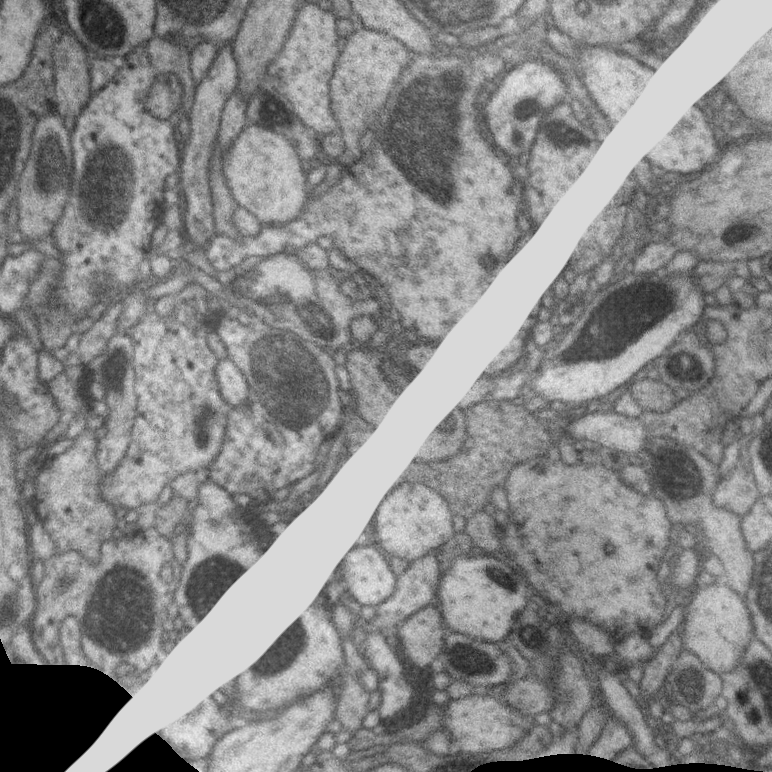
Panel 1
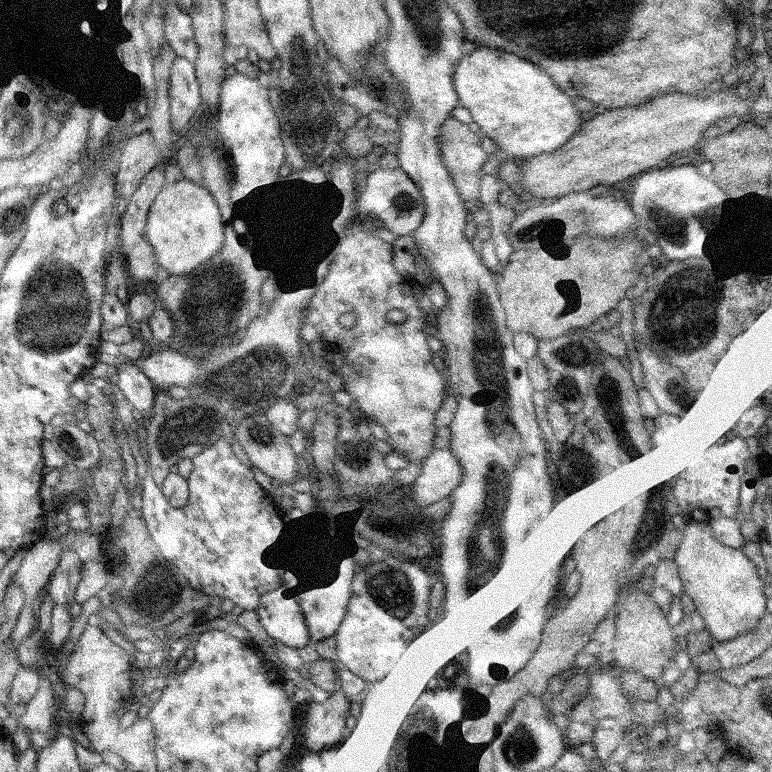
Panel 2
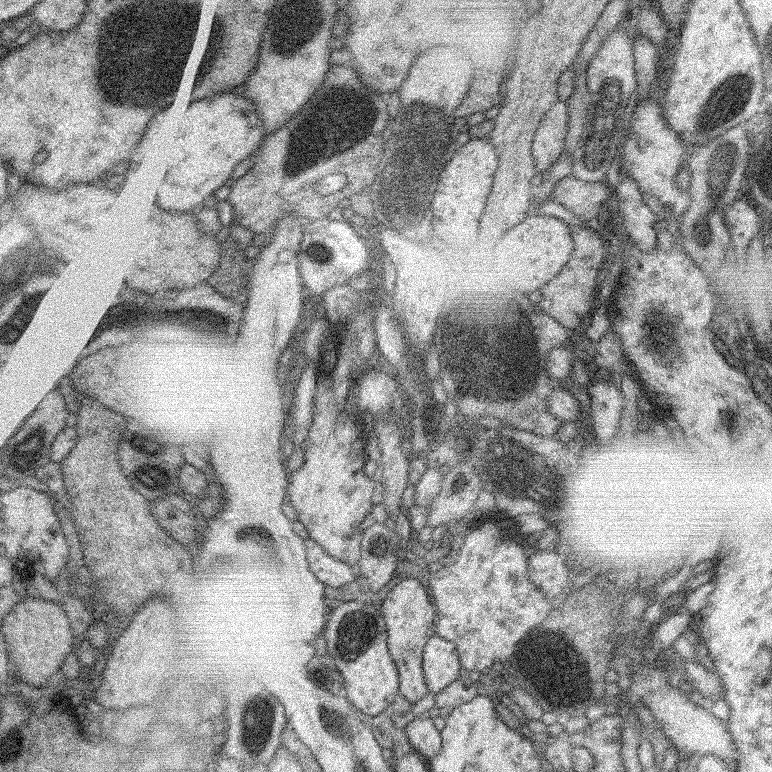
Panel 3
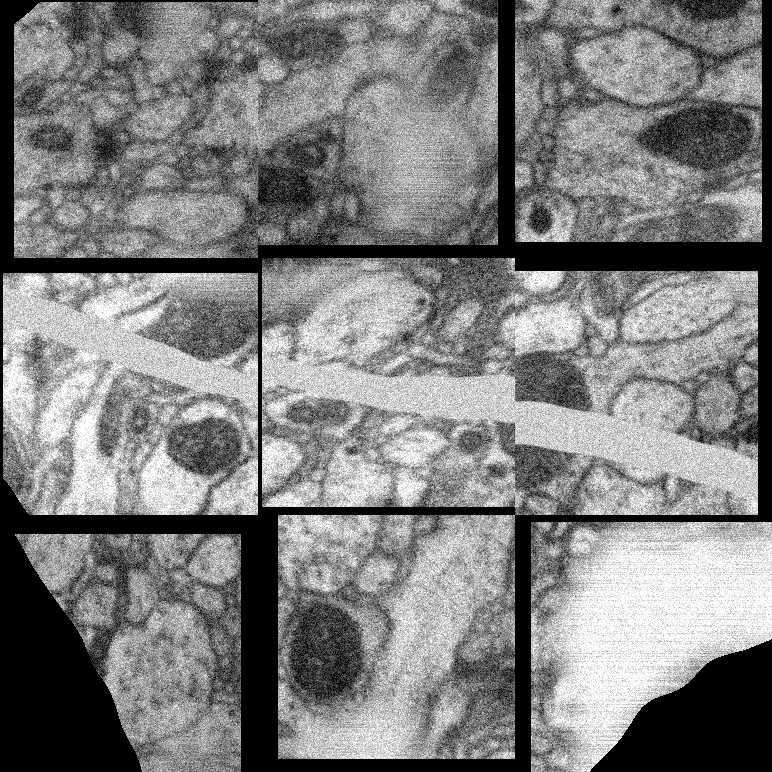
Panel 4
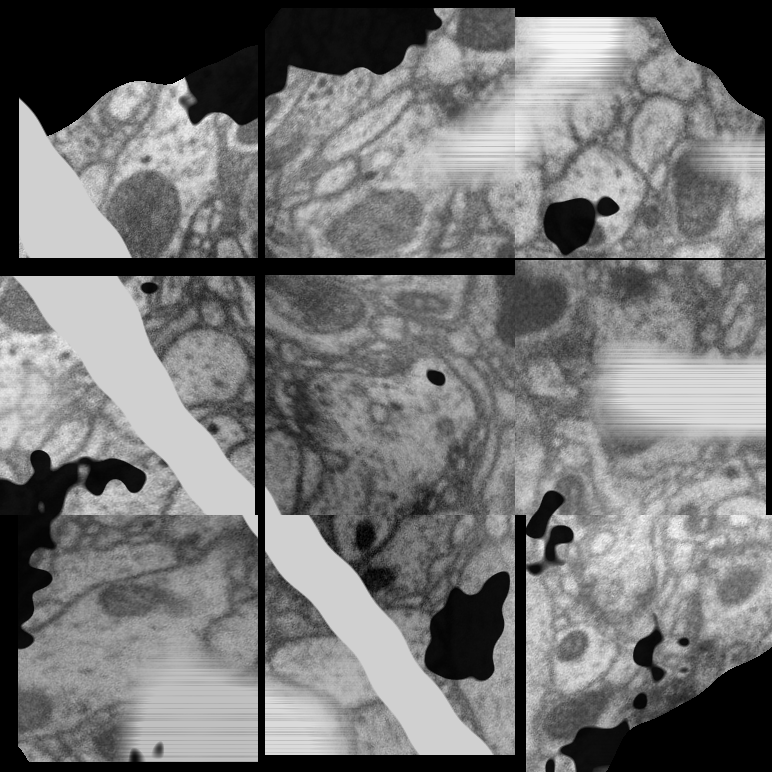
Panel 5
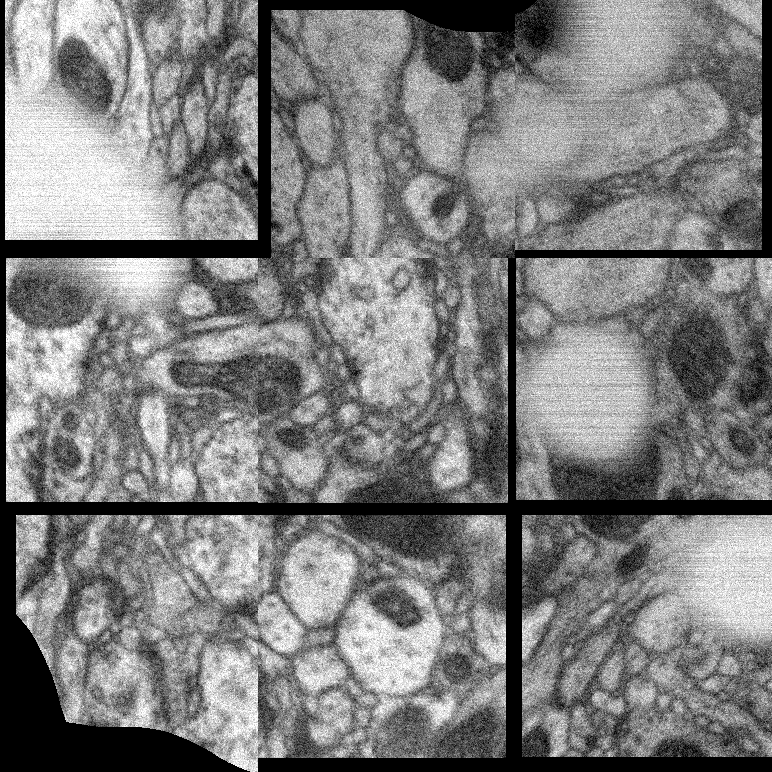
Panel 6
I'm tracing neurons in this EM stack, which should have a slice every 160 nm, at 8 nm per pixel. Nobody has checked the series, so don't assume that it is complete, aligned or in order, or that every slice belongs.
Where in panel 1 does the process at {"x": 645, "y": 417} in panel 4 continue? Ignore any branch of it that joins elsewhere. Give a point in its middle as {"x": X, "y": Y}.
{"x": 263, "y": 171}

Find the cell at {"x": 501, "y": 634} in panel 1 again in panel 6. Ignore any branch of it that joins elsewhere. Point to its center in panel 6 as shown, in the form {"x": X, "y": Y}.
{"x": 392, "y": 634}

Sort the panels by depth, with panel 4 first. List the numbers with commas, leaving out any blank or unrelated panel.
4, 3, 2, 6, 5, 1

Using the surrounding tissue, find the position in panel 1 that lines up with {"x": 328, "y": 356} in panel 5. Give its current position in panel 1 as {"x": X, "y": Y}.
{"x": 335, "y": 260}

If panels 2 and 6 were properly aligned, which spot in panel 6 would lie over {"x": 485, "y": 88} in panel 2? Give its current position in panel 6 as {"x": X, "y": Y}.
{"x": 508, "y": 91}

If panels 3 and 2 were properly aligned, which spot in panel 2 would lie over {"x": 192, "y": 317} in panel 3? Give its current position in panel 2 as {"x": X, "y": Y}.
{"x": 517, "y": 238}

